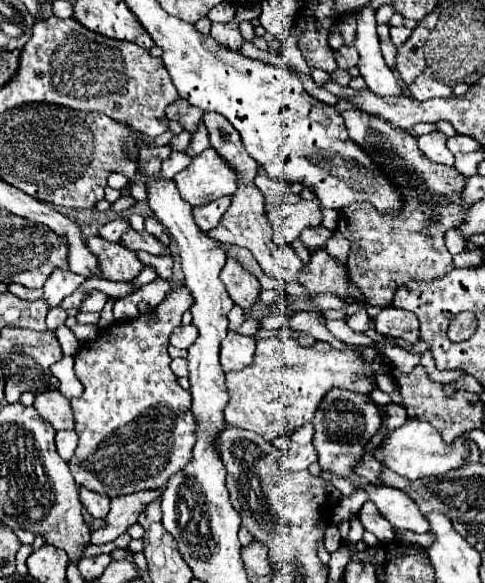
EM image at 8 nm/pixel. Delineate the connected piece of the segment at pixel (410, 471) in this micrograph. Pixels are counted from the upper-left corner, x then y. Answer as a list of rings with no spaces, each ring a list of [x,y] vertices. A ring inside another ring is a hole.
[[[407,419],[401,427],[389,431],[383,439],[383,443],[373,451],[373,457],[383,463],[387,469],[395,471],[397,475],[403,475],[407,479],[421,479],[421,477],[439,477],[445,475],[451,469],[457,469],[465,463],[469,449],[469,439],[457,437],[453,445],[447,445],[441,439],[441,433],[431,425],[423,423],[419,419]]]

